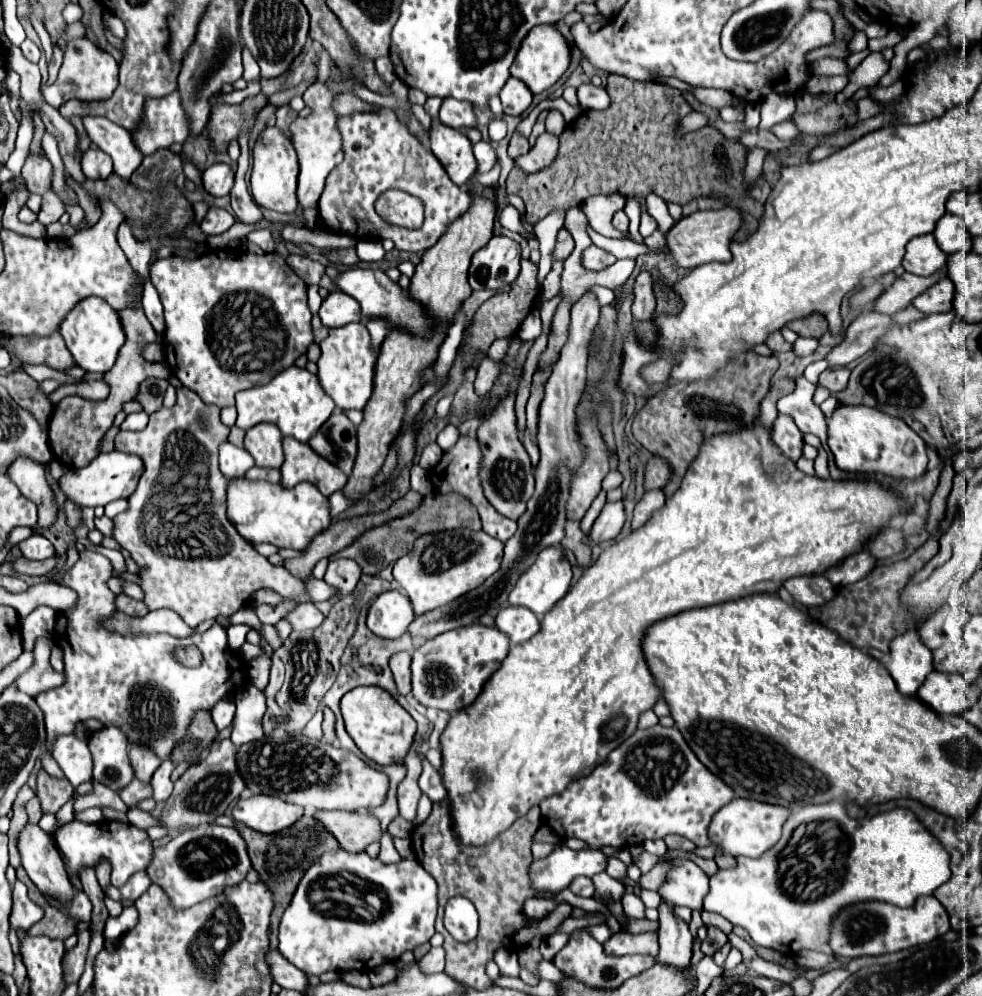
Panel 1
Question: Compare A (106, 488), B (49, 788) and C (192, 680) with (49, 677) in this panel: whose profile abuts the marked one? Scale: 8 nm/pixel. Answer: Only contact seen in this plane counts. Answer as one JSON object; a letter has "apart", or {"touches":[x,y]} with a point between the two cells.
{"A":"apart","B":"apart","C":{"touches":[53,688]}}

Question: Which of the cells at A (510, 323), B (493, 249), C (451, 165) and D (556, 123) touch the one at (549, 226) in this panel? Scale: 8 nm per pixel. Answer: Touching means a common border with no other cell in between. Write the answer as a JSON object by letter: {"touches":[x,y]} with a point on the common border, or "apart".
{"A":{"touches":[537,275]},"B":"apart","C":"apart","D":"apart"}

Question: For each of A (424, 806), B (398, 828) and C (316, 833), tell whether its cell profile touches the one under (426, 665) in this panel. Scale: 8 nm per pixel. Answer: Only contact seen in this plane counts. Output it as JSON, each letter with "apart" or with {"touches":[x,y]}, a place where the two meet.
{"A":"apart","B":"apart","C":"apart"}

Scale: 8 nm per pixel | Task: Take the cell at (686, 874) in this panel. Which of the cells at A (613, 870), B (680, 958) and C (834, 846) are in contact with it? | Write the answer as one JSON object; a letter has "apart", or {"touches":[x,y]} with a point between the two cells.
{"A":"apart","B":{"touches":[668,903]},"C":{"touches":[707,892]}}

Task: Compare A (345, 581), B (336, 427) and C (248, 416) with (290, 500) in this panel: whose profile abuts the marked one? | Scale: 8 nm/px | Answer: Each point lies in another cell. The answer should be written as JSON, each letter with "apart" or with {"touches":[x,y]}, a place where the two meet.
{"A":"apart","B":"apart","C":"apart"}

